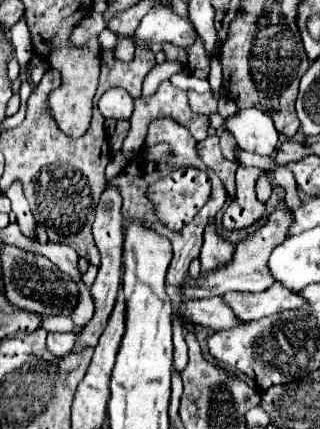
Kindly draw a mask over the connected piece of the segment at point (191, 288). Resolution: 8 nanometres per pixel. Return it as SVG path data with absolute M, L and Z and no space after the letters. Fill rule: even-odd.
M275 210L269 218L269 222L259 228L255 234L249 234L247 240L243 240L235 254L231 264L227 264L225 268L219 268L215 272L209 272L207 276L199 276L197 282L191 282L191 278L187 276L185 284L183 284L183 294L185 298L207 298L207 296L221 296L229 290L241 290L241 292L263 292L269 286L275 284L275 280L271 278L271 272L267 268L267 260L271 250L281 244L287 238L287 230L293 224L293 212L291 210ZM197 286L199 286L199 296L197 296Z

